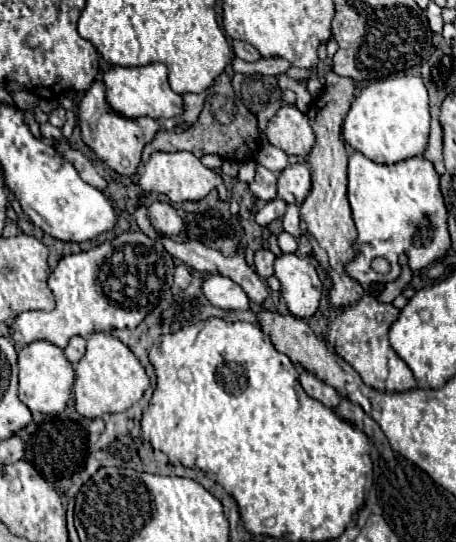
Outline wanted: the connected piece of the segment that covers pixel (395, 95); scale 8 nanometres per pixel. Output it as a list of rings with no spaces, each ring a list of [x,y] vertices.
[[[396,75],[366,86],[350,106],[344,118],[344,140],[378,164],[396,164],[406,158],[422,156],[430,134],[430,100],[422,78]]]

